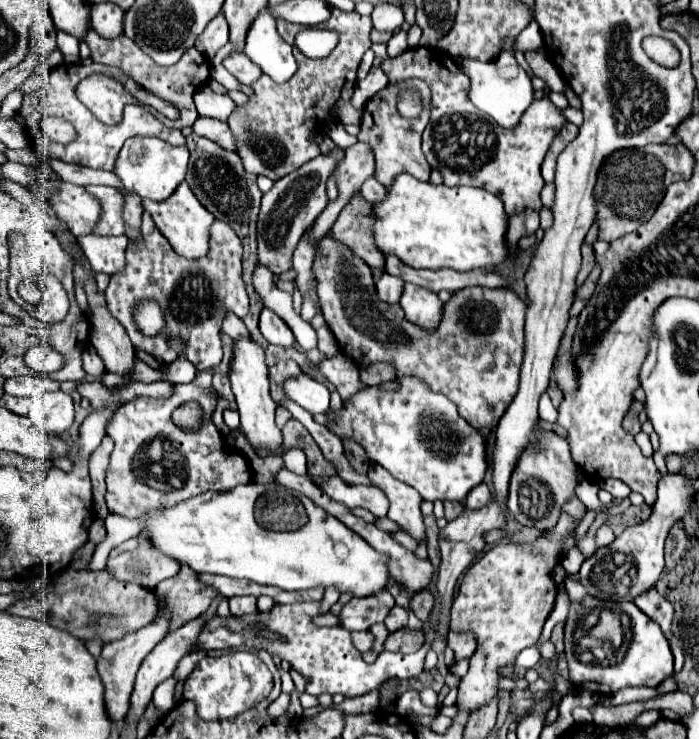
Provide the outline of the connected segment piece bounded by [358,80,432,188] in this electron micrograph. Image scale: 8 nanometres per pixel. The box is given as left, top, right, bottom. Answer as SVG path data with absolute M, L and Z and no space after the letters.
M408 80L408 86L404 88L412 88L416 86L416 90L422 90L422 116L418 118L404 118L400 116L396 104L398 104L398 94L404 90L402 84L398 86L388 86L384 88L380 94L376 94L364 108L364 116L362 116L362 130L358 134L360 142L368 142L376 154L376 180L388 188L394 178L402 172L428 182L430 180L430 164L426 162L422 150L420 150L420 140L422 140L422 132L430 120L430 112L428 112L428 100L430 100L430 92L428 86L422 80Z

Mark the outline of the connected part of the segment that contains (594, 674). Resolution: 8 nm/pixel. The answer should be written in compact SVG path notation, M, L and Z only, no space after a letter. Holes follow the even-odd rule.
M586 596L586 600L582 604L572 602L570 614L568 614L568 620L566 620L564 644L566 644L570 680L576 686L580 686L584 690L590 690L590 692L616 694L618 690L628 688L628 686L654 686L656 688L660 682L664 682L672 674L674 658L672 658L666 636L662 634L660 626L656 622L652 622L634 602L604 604L604 602L600 602L592 596ZM594 608L610 608L614 612L624 612L630 618L632 642L624 648L624 654L618 652L618 660L616 660L616 656L610 656L610 654L594 654L594 650L586 648L586 644L584 644L584 626L582 626L582 622Z

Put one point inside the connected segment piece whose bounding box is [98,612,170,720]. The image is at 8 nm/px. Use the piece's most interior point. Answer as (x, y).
(119, 662)

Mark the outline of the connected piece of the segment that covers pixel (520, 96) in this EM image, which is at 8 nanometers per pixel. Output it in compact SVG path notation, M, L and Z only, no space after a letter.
M500 52L500 56L494 62L480 62L480 60L464 60L458 58L460 70L472 80L470 86L470 100L480 110L492 116L500 126L514 128L516 122L522 118L522 114L528 110L528 106L534 100L534 88L532 80L522 70L514 58L514 52Z

